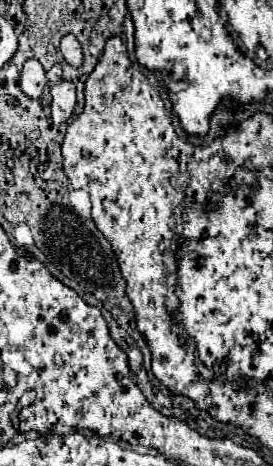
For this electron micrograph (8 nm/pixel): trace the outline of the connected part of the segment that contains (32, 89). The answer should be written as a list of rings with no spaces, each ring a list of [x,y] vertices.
[[[28,59],[24,63],[22,69],[22,77],[20,77],[20,89],[28,95],[28,97],[40,97],[44,87],[46,87],[48,79],[46,79],[46,71],[40,65],[38,59]]]

